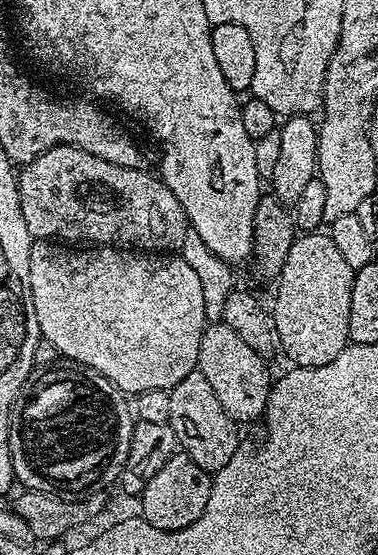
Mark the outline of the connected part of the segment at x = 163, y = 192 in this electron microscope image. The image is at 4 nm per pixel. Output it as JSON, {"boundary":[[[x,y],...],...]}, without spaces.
{"boundary":[[[57,144],[55,148],[50,148],[44,154],[40,154],[39,156],[37,156],[37,158],[33,160],[33,162],[25,165],[25,167],[23,167],[21,171],[17,173],[18,201],[20,202],[20,210],[24,214],[24,226],[28,226],[31,237],[33,237],[34,240],[48,240],[51,242],[57,240],[62,242],[78,242],[74,240],[86,240],[82,242],[89,242],[91,245],[94,246],[133,246],[135,249],[138,250],[161,250],[163,253],[166,254],[170,254],[173,253],[175,250],[178,250],[178,247],[180,247],[181,244],[184,243],[186,240],[186,232],[188,236],[188,221],[186,219],[186,211],[184,211],[180,206],[180,202],[176,198],[176,194],[172,194],[172,190],[168,190],[168,186],[166,185],[166,183],[164,183],[157,175],[149,176],[149,174],[146,173],[146,170],[143,170],[142,168],[132,168],[127,166],[125,163],[122,163],[123,165],[118,163],[122,162],[115,162],[113,159],[107,158],[105,156],[94,156],[90,152],[84,151],[83,148],[75,148],[73,144]]]}

